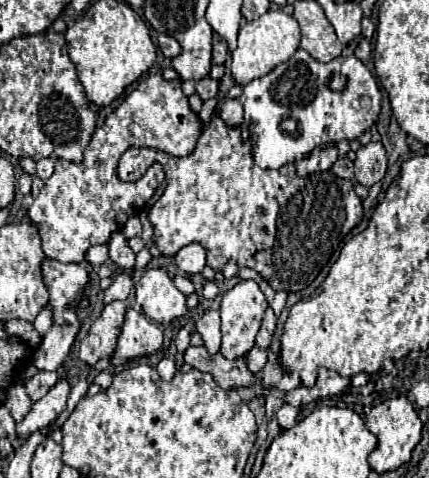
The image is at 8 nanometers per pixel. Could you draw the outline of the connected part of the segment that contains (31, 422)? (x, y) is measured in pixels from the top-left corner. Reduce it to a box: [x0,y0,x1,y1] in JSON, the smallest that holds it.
[17,379,71,439]

